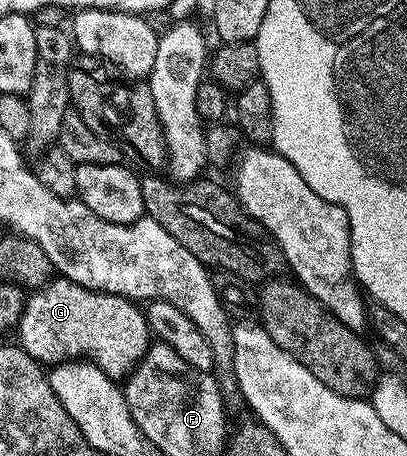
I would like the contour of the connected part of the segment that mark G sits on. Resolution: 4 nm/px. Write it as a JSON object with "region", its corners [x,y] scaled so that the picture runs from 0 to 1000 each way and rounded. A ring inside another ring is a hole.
{"region":[[[157,605],[123,612],[103,632],[81,636],[66,649],[54,697],[39,715],[42,754],[59,772],[79,779],[106,803],[130,805],[157,792],[209,787],[226,794],[246,814],[283,831],[300,831],[349,789],[351,776],[373,754],[373,732],[359,711],[359,689],[317,651],[290,651],[283,643],[248,643],[233,634],[209,634]]]}

